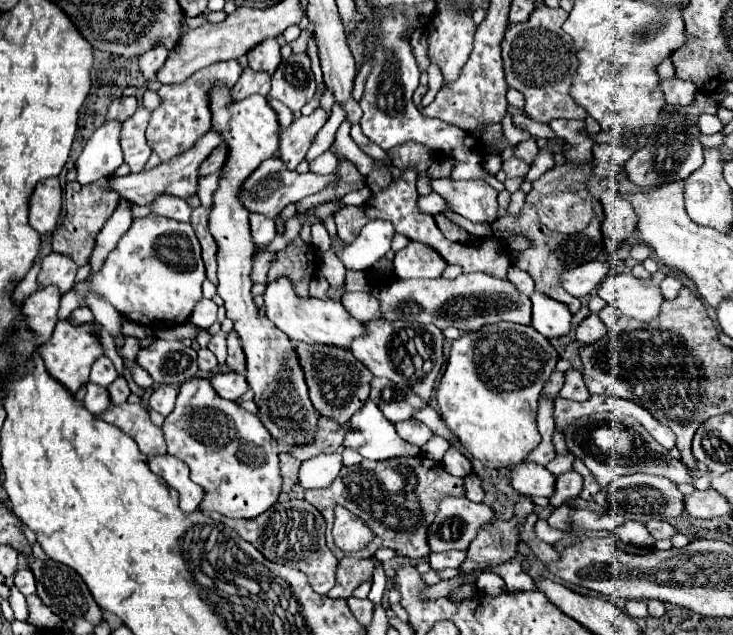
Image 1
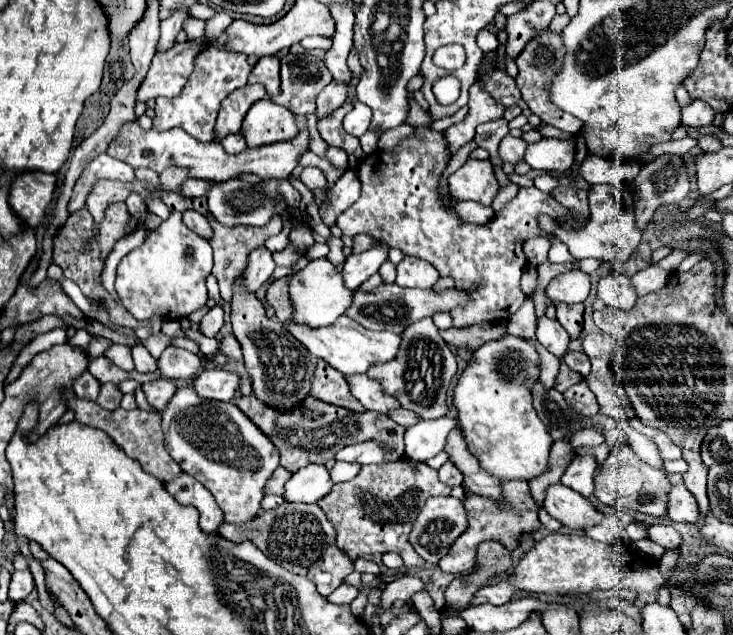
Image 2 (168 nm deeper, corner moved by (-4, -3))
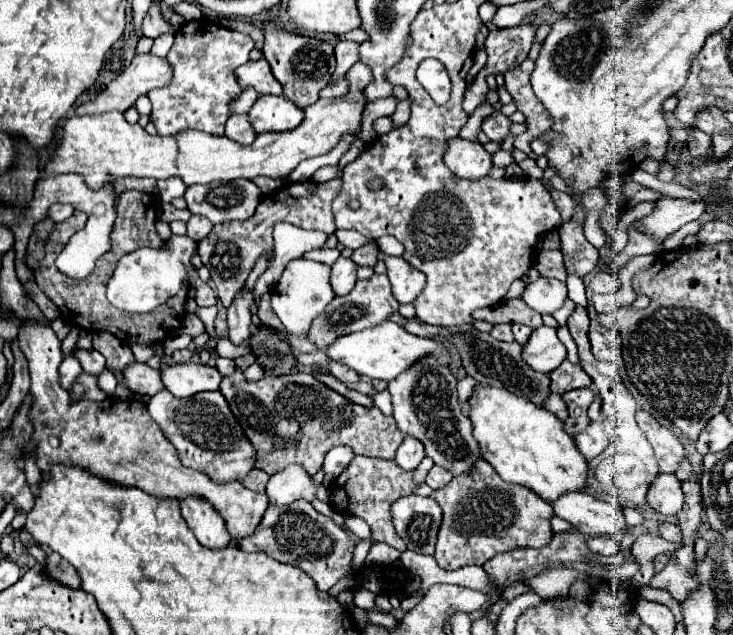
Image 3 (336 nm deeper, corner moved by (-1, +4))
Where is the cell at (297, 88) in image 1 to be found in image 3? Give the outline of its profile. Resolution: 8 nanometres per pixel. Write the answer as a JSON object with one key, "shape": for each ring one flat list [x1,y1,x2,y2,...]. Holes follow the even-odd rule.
{"shape":[[273,21,265,23,263,57,269,61,275,79,283,85,283,95,301,109,307,105,313,105,319,99,319,91,329,83,329,77,335,69,333,47,329,43,285,33]]}

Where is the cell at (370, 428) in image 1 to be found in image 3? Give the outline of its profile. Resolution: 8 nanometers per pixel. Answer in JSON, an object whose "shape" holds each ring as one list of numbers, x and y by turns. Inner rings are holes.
{"shape":[[339,445,339,447,333,447,327,455,325,455,325,463,323,463,323,469,325,469,325,485,329,485,331,481,335,481,343,469,349,465,349,461,355,457,353,449,349,449,347,445]]}

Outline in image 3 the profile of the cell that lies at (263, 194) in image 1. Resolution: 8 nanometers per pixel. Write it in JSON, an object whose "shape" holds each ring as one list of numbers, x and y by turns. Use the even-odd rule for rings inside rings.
{"shape":[[211,181,209,185,191,185,187,187,185,201,191,213,209,217,211,223,221,221,247,221,253,217,257,209,257,201,261,201,263,193,259,193,253,181]]}

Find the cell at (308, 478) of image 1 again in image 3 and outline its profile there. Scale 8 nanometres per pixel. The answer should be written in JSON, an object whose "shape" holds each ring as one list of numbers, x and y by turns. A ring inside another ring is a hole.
{"shape":[[289,465,287,469,279,471,269,479,267,495,269,501,275,505,289,505,297,499,307,499,307,501,317,499,315,493,319,487,321,485,315,483,313,477,305,473,305,469,301,469,299,465]]}

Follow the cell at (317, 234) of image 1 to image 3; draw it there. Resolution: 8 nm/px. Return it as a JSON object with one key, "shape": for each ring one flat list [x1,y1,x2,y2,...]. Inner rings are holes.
{"shape":[[295,259,285,267,281,279,271,291,271,307,281,319,281,323,285,325,289,341,295,347,295,351,299,353,319,351,317,345,309,341,309,325,313,323,315,317,319,317,325,311,325,307,333,299,335,299,335,293,333,293,333,287,329,285,329,265,307,261,307,259]]}

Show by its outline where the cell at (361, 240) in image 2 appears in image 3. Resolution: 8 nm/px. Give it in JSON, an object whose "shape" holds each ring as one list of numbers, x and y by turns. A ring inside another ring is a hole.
{"shape":[[369,241,369,243,365,243,363,247,355,249,353,255,351,255,351,259,353,259,359,267,363,267,363,265,373,267,373,265,377,263,377,253,379,253,377,243,375,243,375,241]]}

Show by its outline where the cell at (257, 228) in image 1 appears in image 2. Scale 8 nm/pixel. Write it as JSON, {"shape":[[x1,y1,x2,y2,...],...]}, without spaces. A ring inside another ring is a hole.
{"shape":[[258,248,248,256,248,268,244,272,244,286,248,292,256,294,260,286,272,276,276,264,272,260,272,254,266,248]]}

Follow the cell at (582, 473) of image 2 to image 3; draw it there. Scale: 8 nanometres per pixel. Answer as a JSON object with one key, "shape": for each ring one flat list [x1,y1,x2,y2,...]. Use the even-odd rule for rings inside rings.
{"shape":[[593,423,575,437,575,445,577,449,583,453,583,457,587,461,595,459,601,451,605,451,605,447,609,445,609,439,607,439,607,433,603,429,603,423]]}

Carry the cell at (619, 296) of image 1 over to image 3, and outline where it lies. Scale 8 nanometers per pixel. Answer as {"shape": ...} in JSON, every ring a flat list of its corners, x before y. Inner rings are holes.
{"shape":[[599,271,595,273,595,277,591,279,591,289,595,293,615,293,619,289,619,277,609,273,609,271]]}

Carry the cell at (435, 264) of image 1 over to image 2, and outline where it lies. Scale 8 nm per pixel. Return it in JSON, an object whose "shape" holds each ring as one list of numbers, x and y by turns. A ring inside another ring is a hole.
{"shape":[[406,256,396,270,396,284,402,288,432,288,440,278,440,274,426,260,416,260,412,256]]}

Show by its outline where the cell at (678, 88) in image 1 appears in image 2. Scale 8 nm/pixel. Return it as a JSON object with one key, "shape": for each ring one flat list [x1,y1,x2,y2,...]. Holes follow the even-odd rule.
{"shape":[[692,100,686,108,682,108,682,124,686,128,700,128,700,126,710,126,714,122,716,112,712,106,700,100]]}

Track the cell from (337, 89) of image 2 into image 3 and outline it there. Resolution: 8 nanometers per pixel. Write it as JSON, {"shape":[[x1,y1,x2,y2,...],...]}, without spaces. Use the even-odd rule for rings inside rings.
{"shape":[[339,41,335,45,335,59,337,59,337,69,331,77,331,81,341,81,341,77,345,77,345,73,349,71,349,67,353,63,359,61,357,57,357,43,349,43,349,41]]}

